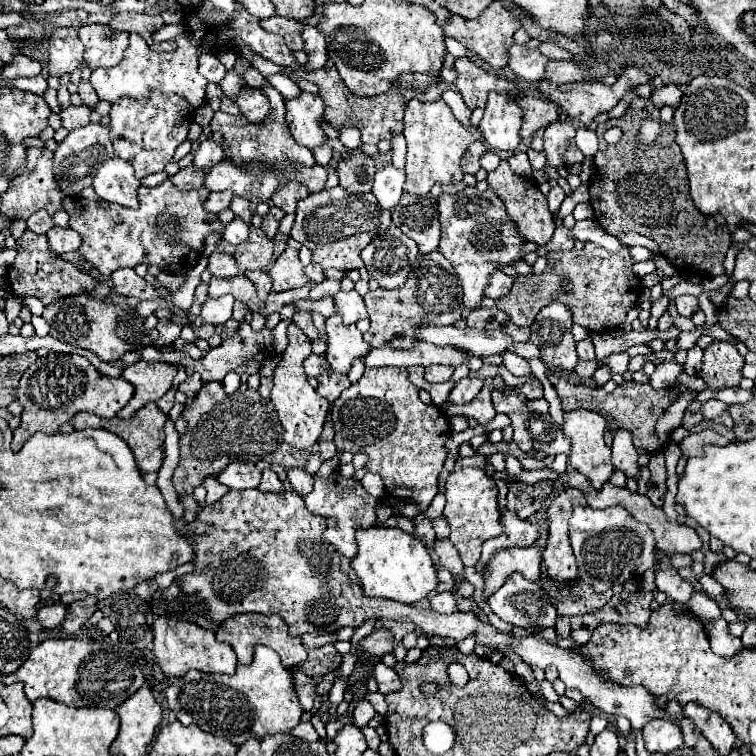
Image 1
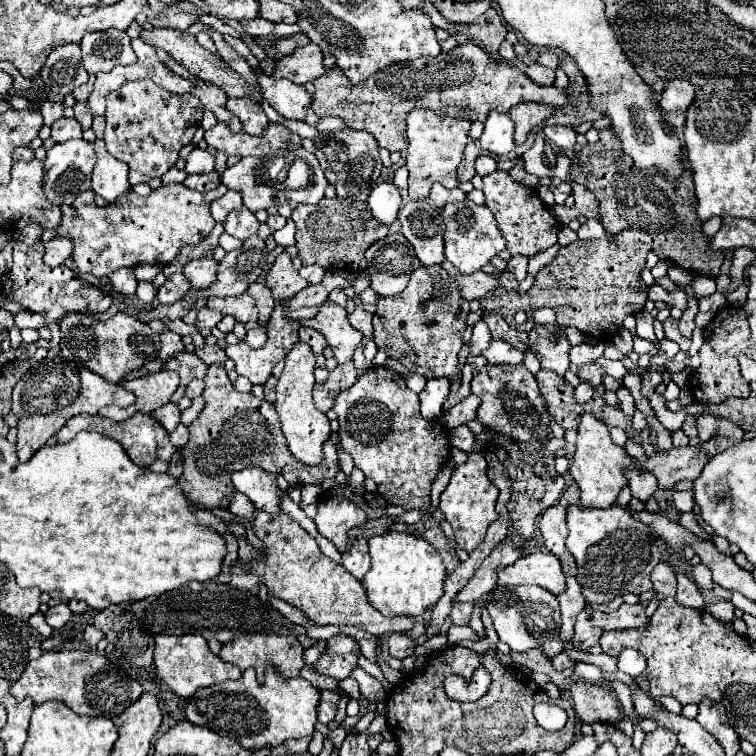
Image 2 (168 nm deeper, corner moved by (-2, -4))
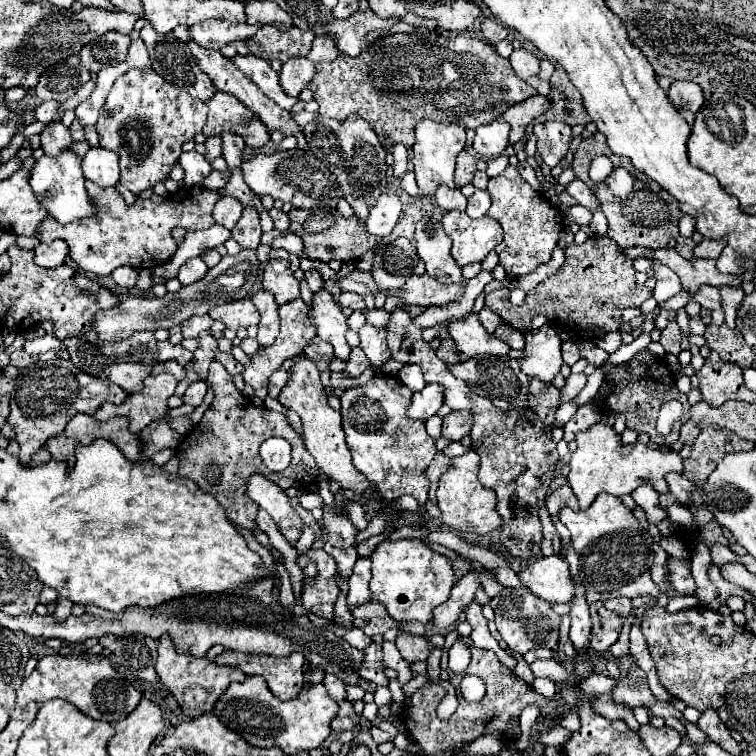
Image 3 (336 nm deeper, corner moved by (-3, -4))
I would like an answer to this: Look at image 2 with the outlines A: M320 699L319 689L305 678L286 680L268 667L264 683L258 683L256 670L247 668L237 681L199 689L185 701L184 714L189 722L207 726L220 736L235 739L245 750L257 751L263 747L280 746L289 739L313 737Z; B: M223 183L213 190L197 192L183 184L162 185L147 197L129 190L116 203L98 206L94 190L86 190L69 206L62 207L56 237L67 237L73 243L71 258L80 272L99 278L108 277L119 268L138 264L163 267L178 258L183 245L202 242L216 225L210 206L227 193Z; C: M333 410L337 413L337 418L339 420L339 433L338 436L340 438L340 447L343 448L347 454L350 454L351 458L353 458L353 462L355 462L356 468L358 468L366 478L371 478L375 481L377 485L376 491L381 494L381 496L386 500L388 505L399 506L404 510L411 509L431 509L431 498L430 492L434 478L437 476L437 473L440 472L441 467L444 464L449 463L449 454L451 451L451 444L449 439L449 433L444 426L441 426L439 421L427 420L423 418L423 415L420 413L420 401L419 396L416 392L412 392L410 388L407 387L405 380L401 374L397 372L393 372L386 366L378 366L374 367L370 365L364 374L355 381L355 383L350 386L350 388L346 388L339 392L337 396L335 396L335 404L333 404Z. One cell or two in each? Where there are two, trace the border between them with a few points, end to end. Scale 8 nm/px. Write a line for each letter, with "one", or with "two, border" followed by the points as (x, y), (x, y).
A: one
B: one
C: one

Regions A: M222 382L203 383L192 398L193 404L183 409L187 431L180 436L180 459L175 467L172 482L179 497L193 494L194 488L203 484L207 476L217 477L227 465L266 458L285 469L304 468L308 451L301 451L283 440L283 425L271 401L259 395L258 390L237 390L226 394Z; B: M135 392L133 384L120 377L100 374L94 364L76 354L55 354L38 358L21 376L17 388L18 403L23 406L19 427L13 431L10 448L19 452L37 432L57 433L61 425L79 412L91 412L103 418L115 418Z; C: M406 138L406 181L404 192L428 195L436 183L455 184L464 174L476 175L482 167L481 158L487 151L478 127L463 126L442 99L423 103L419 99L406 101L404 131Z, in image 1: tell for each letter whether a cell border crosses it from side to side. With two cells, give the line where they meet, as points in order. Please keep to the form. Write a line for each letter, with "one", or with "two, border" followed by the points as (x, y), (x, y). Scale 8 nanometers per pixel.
A: one
B: one
C: two, border (482, 140), (473, 141), (464, 150), (460, 158), (460, 169), (464, 173)

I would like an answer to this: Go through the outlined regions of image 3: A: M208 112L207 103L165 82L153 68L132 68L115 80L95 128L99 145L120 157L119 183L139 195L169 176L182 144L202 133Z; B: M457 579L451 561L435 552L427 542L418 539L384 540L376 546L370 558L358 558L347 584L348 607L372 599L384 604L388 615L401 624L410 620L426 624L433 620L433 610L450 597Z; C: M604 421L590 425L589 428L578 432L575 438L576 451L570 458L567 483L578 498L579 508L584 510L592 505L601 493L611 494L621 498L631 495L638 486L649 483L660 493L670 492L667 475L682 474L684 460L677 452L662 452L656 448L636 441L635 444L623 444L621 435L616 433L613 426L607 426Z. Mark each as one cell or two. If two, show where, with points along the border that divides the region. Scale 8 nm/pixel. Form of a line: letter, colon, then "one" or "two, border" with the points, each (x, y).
A: one
B: two, border (370, 558), (371, 576), (368, 586), (373, 598)
C: one

